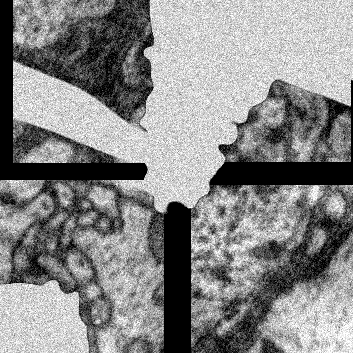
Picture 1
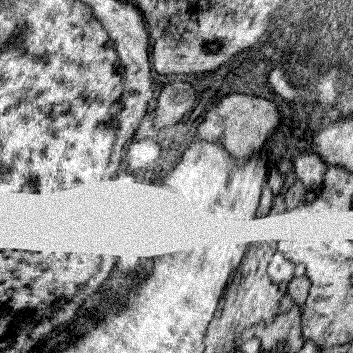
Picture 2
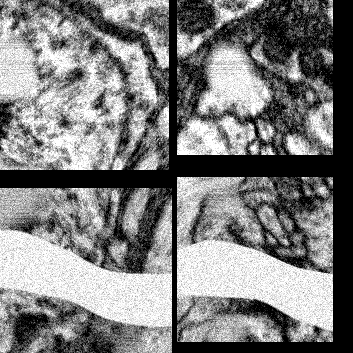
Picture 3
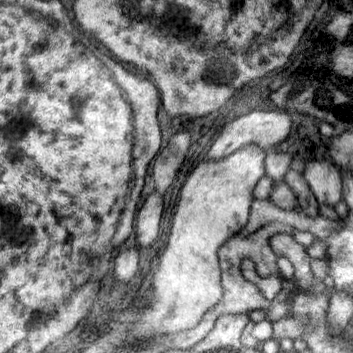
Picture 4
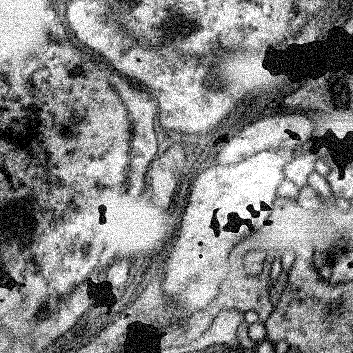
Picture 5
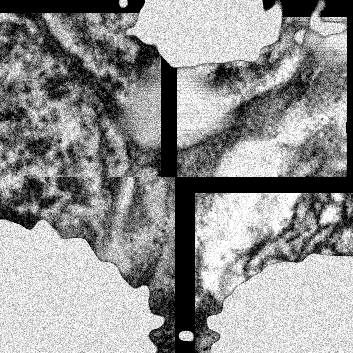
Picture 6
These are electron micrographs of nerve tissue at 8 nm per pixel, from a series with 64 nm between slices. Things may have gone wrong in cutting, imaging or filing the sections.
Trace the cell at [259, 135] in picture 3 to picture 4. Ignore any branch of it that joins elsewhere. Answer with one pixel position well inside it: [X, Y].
[276, 165]

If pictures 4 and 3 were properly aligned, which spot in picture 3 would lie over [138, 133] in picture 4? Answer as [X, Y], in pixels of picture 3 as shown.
[133, 92]

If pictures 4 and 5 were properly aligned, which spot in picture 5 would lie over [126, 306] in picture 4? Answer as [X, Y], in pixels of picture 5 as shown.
[122, 303]

